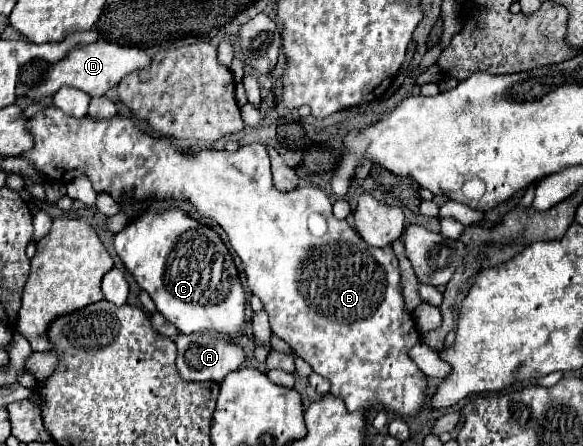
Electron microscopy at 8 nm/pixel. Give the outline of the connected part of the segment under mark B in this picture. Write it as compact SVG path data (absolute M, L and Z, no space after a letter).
M48 106L44 114L30 118L28 130L36 142L34 148L26 152L26 158L54 182L84 174L94 184L96 192L108 192L114 200L120 200L124 192L136 194L140 200L148 196L186 198L202 216L218 222L244 264L246 286L262 300L264 310L268 312L272 334L290 344L290 348L302 356L316 374L330 382L330 394L340 398L348 412L366 412L374 406L382 406L402 418L418 416L422 412L428 400L428 382L424 372L408 356L410 348L420 342L420 334L414 316L404 306L404 288L396 254L390 246L368 246L348 222L336 220L332 214L332 202L324 190L316 186L300 186L292 192L278 192L272 184L270 156L264 144L248 144L236 152L204 148L198 156L184 156L170 140L150 138L140 132L132 118L72 118L58 112L54 106Z

